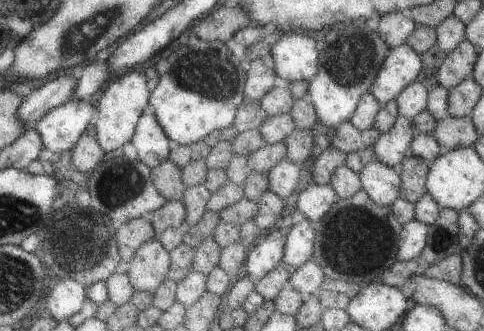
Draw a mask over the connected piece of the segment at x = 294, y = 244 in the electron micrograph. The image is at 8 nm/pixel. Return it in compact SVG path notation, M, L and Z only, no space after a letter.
M307 219L291 225L285 238L281 262L287 268L296 269L312 257L314 228Z

